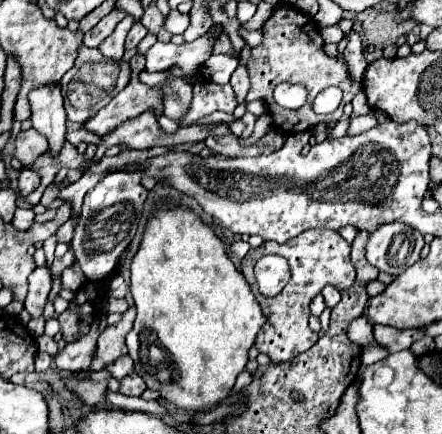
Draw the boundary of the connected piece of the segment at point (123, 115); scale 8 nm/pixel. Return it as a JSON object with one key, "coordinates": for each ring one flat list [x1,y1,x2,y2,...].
{"coordinates":[[136,55,130,60,131,77,128,87,124,91,120,91,120,95,116,95,116,99,112,99,108,103,108,107,104,107,104,111,100,111,96,117,90,119,90,123,86,123,84,127,94,131,96,135,104,135,104,131,112,131,112,127,118,127,122,121,132,119,144,111,154,111,158,117,162,115,164,109,164,91,162,89,152,89,144,83,140,83,138,75,145,68,144,55]]}

